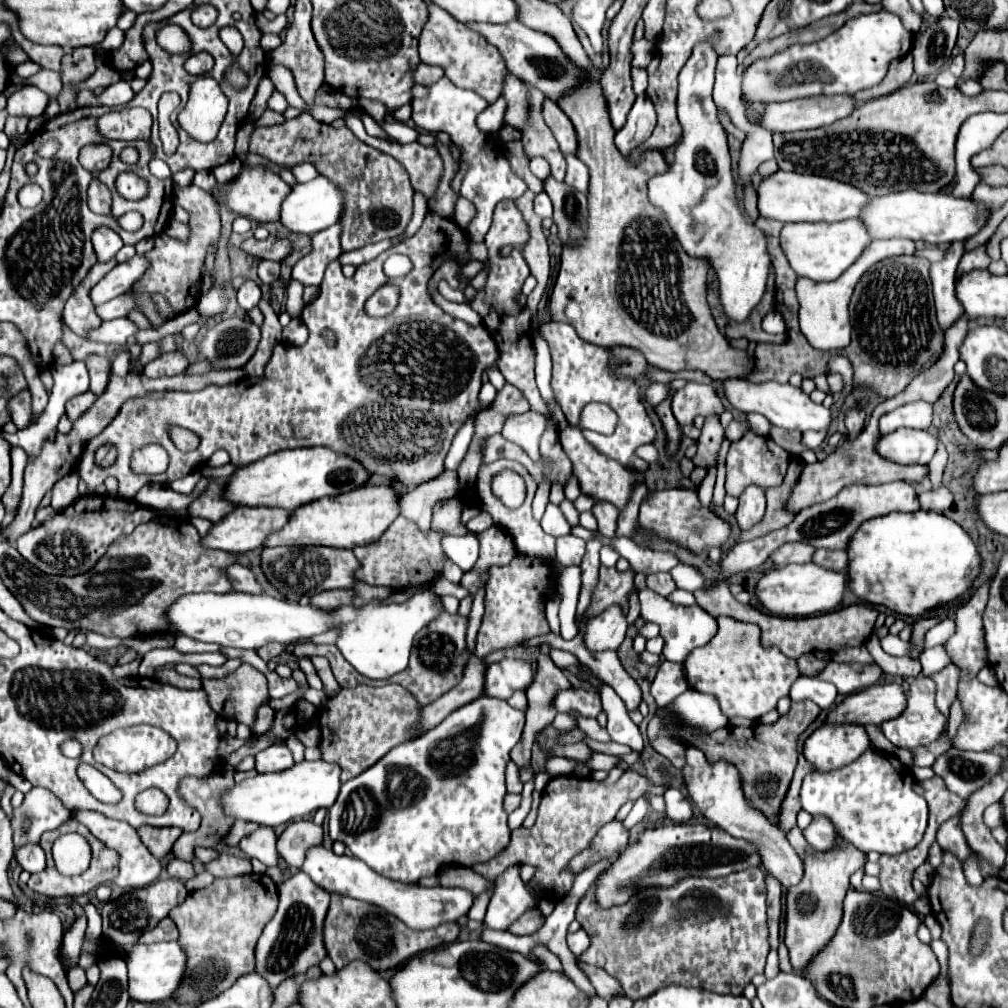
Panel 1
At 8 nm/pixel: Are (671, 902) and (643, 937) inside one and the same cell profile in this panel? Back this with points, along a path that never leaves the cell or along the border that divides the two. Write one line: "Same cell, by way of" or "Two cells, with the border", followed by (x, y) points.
Same cell, by way of (657, 920)

